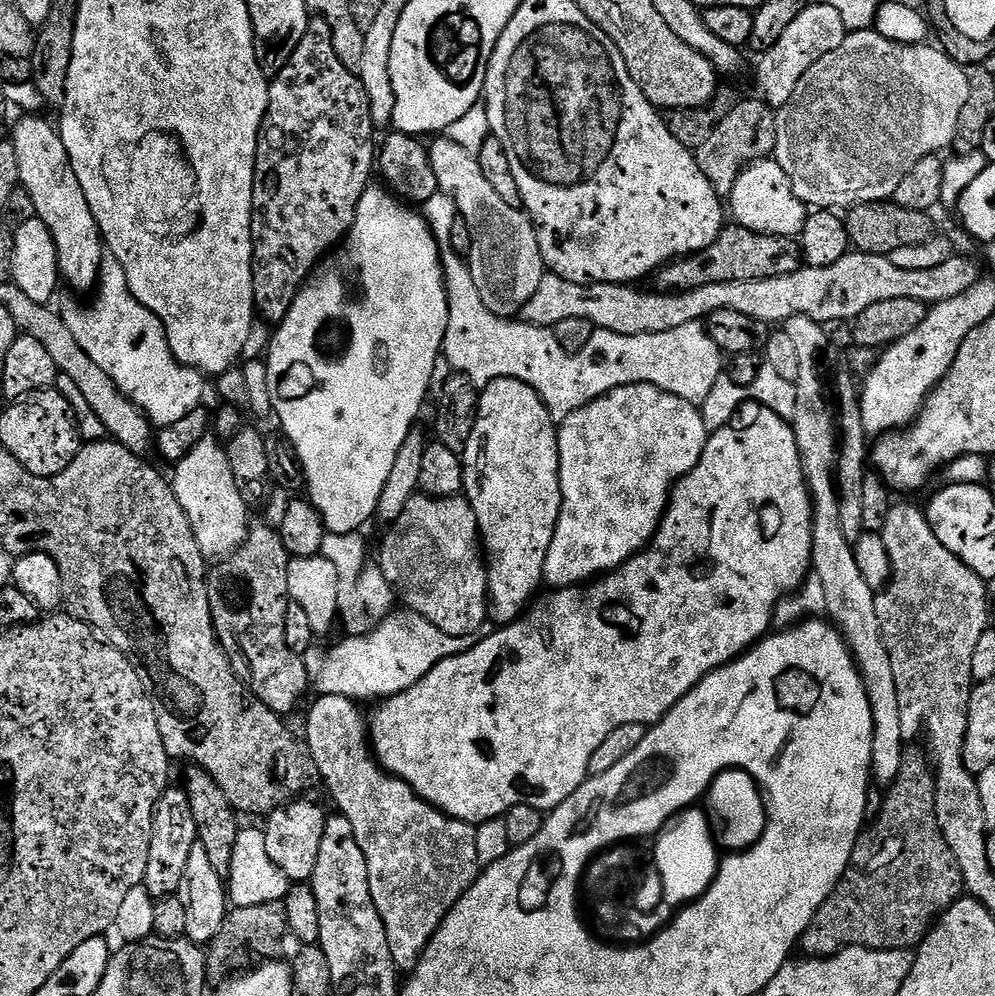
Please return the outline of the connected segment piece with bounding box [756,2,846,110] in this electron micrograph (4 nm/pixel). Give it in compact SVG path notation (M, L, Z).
M819 2L809 3L798 18L782 33L782 38L770 46L768 52L759 57L760 65L756 68L756 80L760 83L759 95L772 109L778 110L790 102L798 82L802 82L802 74L818 62L818 58L826 58L830 50L838 50L842 46L846 29L842 22L842 14L834 10L834 6L822 6Z

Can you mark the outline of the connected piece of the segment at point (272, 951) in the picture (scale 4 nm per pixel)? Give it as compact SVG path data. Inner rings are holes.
M279 900L278 902L266 902L262 906L233 907L231 911L229 911L227 918L224 919L222 930L216 935L215 940L212 941L210 947L207 949L206 955L208 958L209 977L216 978L216 976L224 976L220 978L228 978L237 970L243 969L253 962L275 961L277 957L279 957L276 955L279 954L280 947L284 944L284 939L287 941L289 936L288 923L286 922L286 906L284 905L283 900Z

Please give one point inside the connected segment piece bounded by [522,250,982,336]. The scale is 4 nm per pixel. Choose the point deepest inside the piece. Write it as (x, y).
(858, 280)

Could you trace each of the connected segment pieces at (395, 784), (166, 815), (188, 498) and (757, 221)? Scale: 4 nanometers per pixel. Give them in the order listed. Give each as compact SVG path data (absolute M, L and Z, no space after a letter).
M317 695L315 699L316 702L308 714L308 721L304 724L304 732L302 731L303 739L306 741L310 754L318 766L323 787L328 787L328 792L332 795L333 802L336 803L335 811L339 815L347 816L350 826L354 826L354 838L358 838L358 846L362 846L362 854L366 854L366 870L370 874L370 890L374 898L374 906L386 926L386 938L390 941L390 954L394 958L397 969L401 973L410 974L418 966L421 954L426 950L428 943L434 938L436 931L442 926L446 914L450 914L450 910L459 902L462 894L466 894L466 890L470 890L470 886L476 881L477 876L482 871L482 865L478 862L476 829L473 825L461 820L455 820L455 818L446 815L444 812L439 812L433 804L427 804L406 782L402 782L398 777L391 776L388 772L385 772L372 750L370 724L366 719L366 712L364 716L363 710L360 709L363 707L357 701L350 698L342 698L341 696L321 695Z
M169 786L156 803L156 813L152 819L150 838L150 858L146 862L144 889L157 901L167 896L175 896L185 887L188 878L190 850L197 843L194 813L190 810L190 798L183 787Z
M215 435L204 436L186 458L174 465L173 472L176 473L170 476L172 489L182 510L186 510L186 518L190 518L194 538L198 538L204 557L227 558L237 552L248 536L250 505L242 498L238 482L234 482L227 447Z
M774 158L754 161L738 177L730 195L730 212L734 215L735 223L741 224L755 232L765 232L771 236L799 237L804 223L808 221L810 212L794 194L790 186L790 178L786 178L786 170L778 166Z

